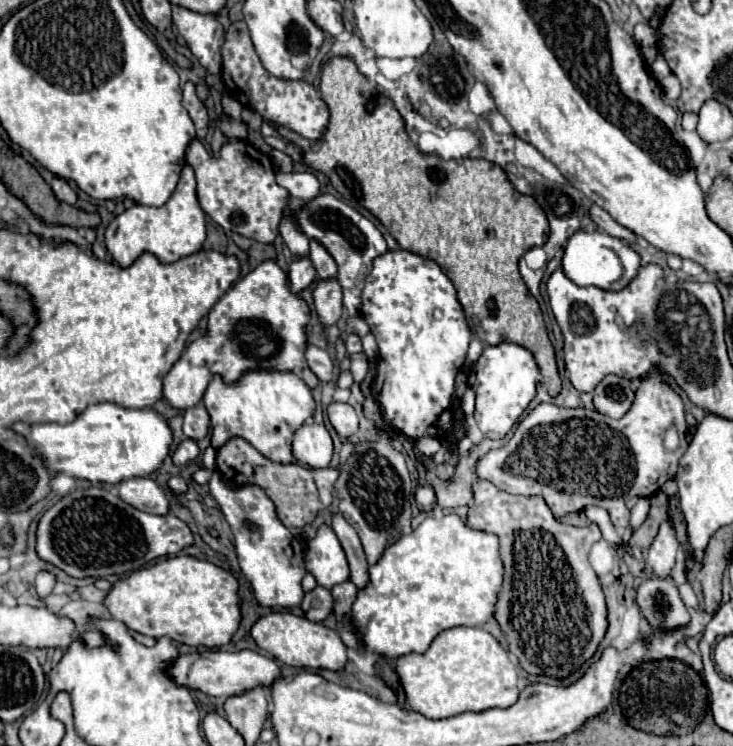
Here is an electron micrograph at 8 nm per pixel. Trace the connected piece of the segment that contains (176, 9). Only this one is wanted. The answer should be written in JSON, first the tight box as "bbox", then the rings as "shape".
{"bbox":[173,6,225,74],"shape":[[[173,6],[173,24],[179,36],[187,42],[187,48],[207,74],[221,72],[221,44],[225,40],[223,26],[215,16],[191,12],[181,6]]]}

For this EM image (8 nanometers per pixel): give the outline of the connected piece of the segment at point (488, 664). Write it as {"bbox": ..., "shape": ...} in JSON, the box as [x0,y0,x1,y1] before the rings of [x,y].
{"bbox":[395,626,517,720],"shape":[[[457,626],[443,630],[425,654],[405,654],[395,660],[395,672],[413,712],[441,720],[463,712],[509,708],[517,702],[517,670],[501,644],[483,628]]]}

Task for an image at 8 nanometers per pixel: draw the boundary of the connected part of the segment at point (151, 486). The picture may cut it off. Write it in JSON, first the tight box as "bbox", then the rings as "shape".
{"bbox":[119,478,169,514],"shape":[[[127,478],[119,482],[119,496],[137,510],[151,514],[167,514],[169,500],[159,484],[151,478]]]}

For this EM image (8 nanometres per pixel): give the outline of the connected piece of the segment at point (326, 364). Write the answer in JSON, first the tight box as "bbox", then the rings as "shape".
{"bbox":[305,344,335,382],"shape":[[[309,344],[307,350],[305,350],[305,360],[307,360],[309,368],[317,374],[317,378],[321,382],[329,382],[329,380],[335,378],[335,374],[333,374],[333,362],[331,362],[329,354],[323,348],[319,348],[315,344]]]}

